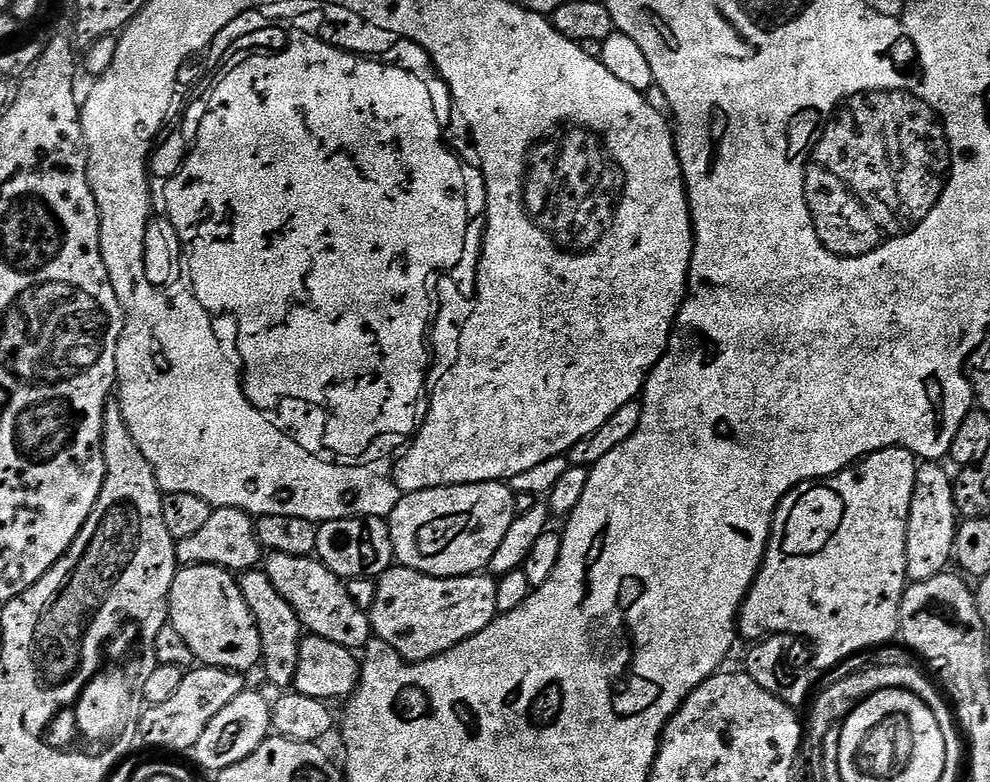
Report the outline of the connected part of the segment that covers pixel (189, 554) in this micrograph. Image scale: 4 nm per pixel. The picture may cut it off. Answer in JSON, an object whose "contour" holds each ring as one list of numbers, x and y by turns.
{"contour":[[213,508,210,519,202,526,202,530,198,530,198,534,176,541,176,562,185,568,195,564,213,564,227,568,233,574,243,574,253,571,261,560,262,549,256,520,250,513,237,508]]}

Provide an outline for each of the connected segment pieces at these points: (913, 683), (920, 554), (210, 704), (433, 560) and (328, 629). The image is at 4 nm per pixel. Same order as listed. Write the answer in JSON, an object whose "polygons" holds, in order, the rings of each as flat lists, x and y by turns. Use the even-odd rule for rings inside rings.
{"polygons":[[[911,663,899,664,898,666,865,666,858,669,854,674,849,676,841,676,832,684,820,697,813,699,810,704,812,713,809,714,808,720,806,716,806,728,817,734,823,734,830,730,831,727,841,727,842,721,855,710,856,707,864,701,868,696,872,696,875,692,882,690,890,690,891,688,900,688,903,692,913,692,921,702,928,707,934,714,934,719,938,722,938,730,942,730,942,738,949,742,955,742,961,739,962,733,958,727,956,714,951,703,944,701,944,696,919,672,918,669,912,668]],[[924,462,916,469,916,485,914,486,914,498,910,506,910,518,908,519,908,533,906,534,906,570,911,583,926,582,926,578,934,578,945,571,954,560,956,551,956,530,958,527,958,513,955,504,955,490,953,477,948,477,948,472,936,462]],[[196,666,185,671,182,686,177,692,166,698,166,702,145,707,140,717,139,735,152,748,165,748,168,752,188,752,195,749,198,738,202,738,202,730,214,722,214,717,225,706,230,706,238,694,246,691,245,677,239,672,232,672,228,668,210,668]],[[487,480,481,484,451,484,401,495,398,506,394,506,386,518,395,563,427,576,474,576,483,573,492,563,494,550,498,550,502,538,506,538,510,522,514,522,518,515,516,500,517,493,499,480]],[[268,552,262,564,262,571,268,575,270,582,274,582,274,590,278,590,278,594,282,594,286,602,290,602,301,625,311,635,338,642,338,646,353,650,362,650,368,641,373,639,369,613,365,609,363,612,356,605,355,598,348,593,349,585,339,576,335,576,319,558]]]}

